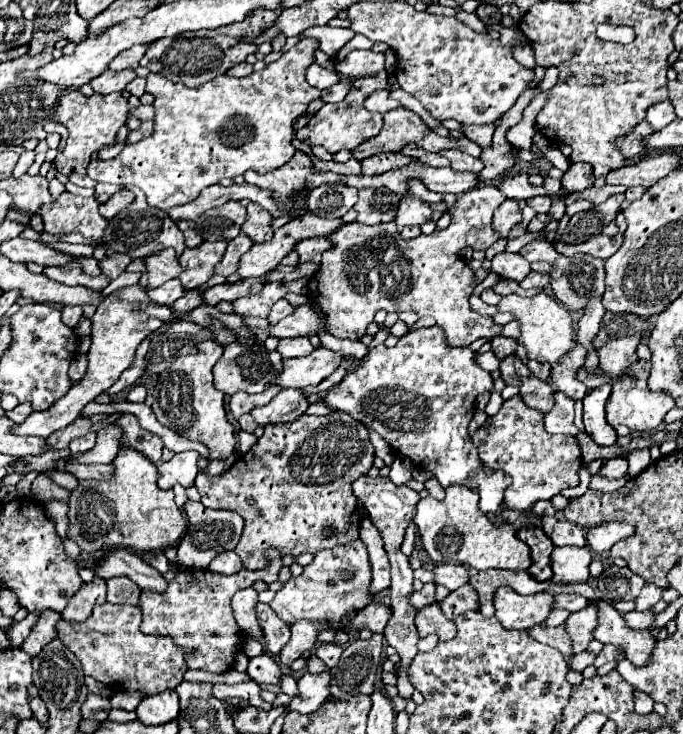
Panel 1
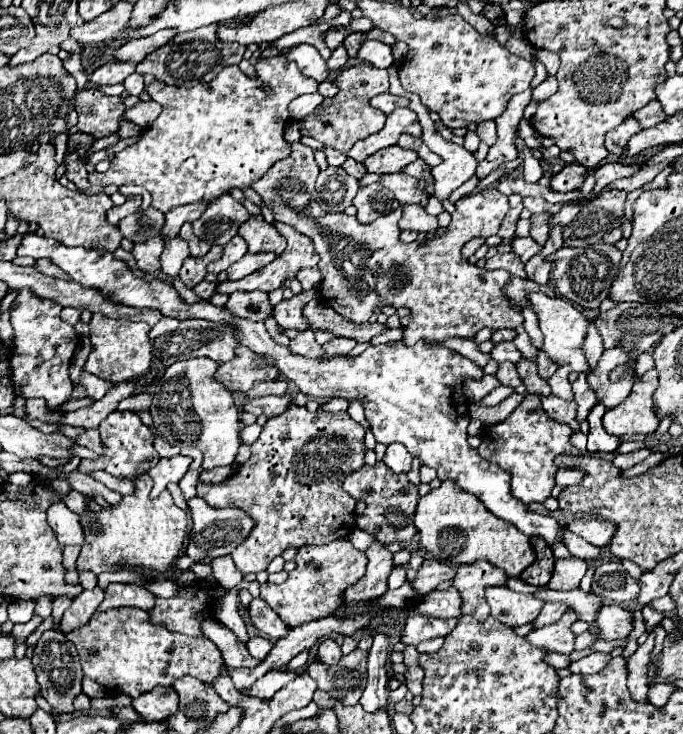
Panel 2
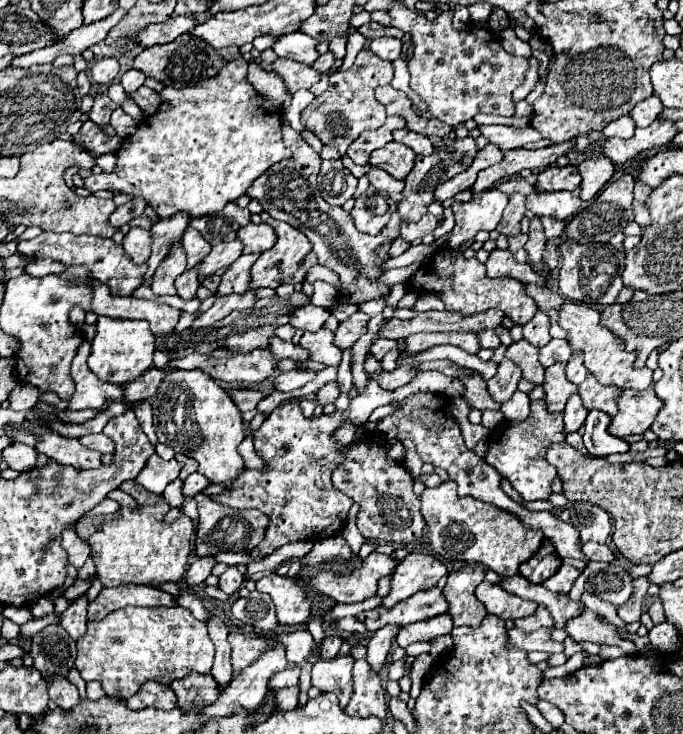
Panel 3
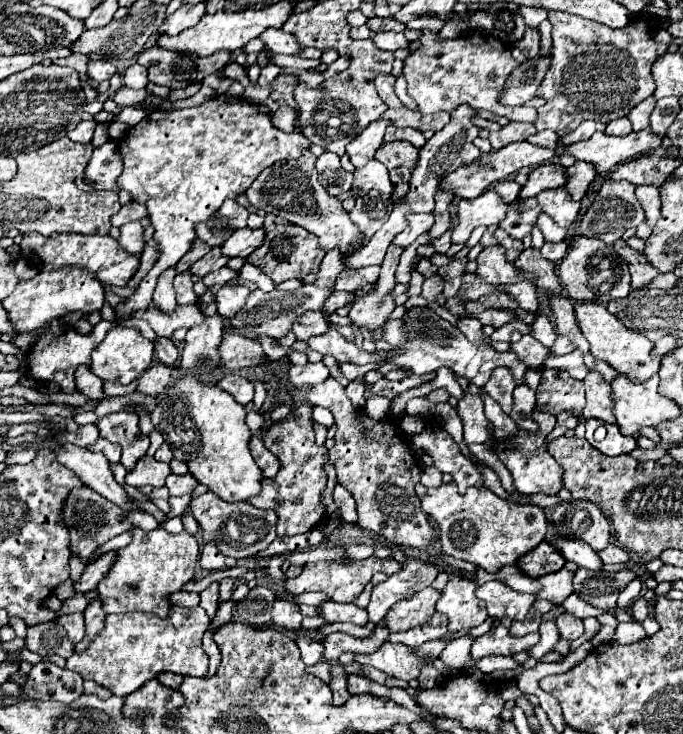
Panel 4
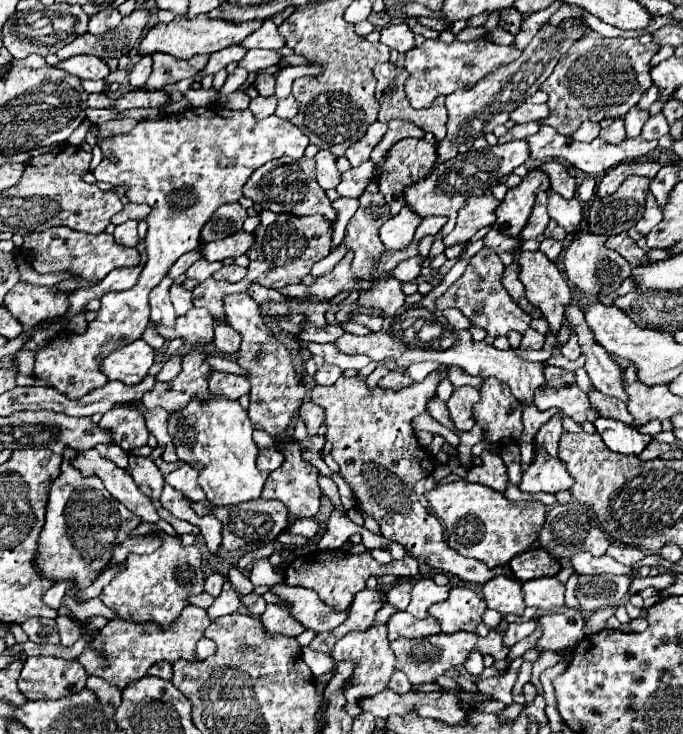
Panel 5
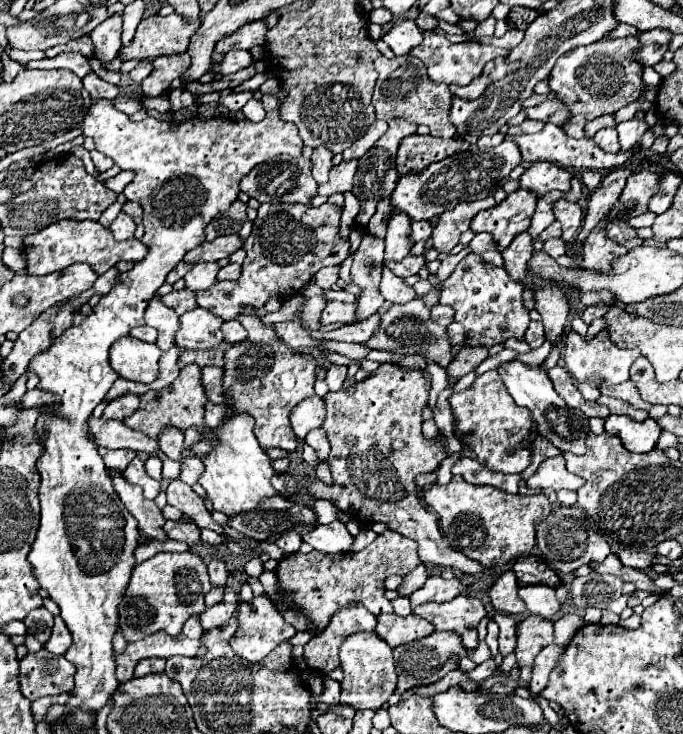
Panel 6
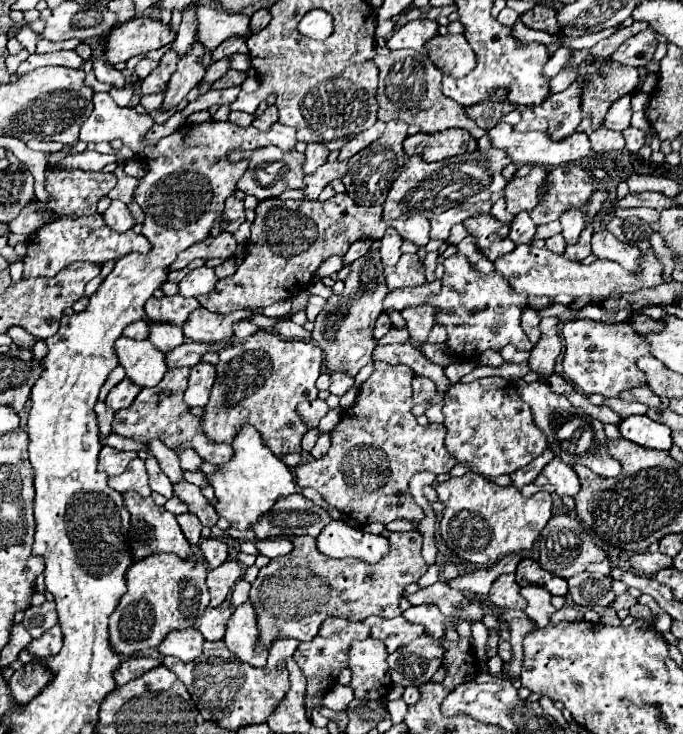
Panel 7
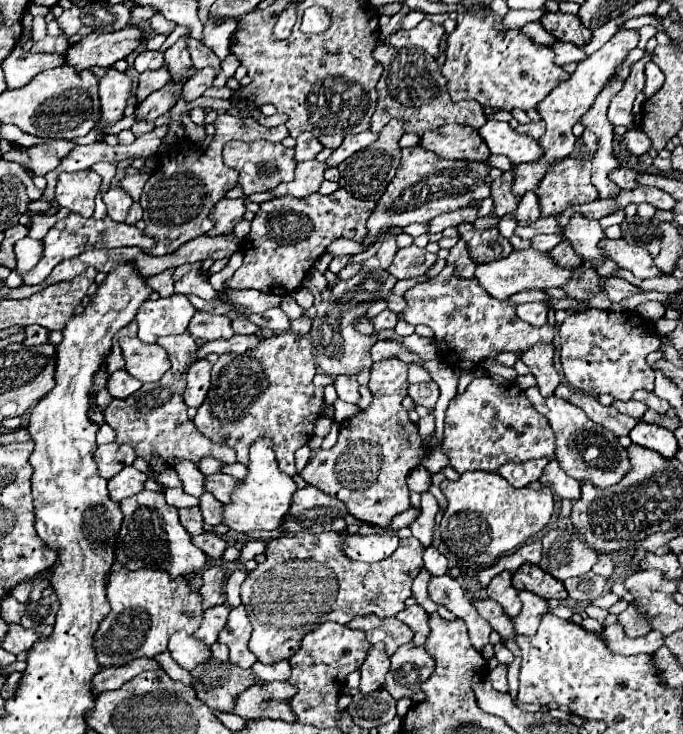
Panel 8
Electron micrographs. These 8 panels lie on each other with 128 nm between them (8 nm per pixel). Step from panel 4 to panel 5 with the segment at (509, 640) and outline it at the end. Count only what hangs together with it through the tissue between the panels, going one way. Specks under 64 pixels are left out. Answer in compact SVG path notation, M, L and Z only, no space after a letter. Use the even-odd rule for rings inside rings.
M492 628L486 638L478 638L472 632L454 632L454 634L442 634L440 632L434 636L426 636L422 640L398 638L392 642L392 650L396 654L396 670L402 670L412 684L434 682L448 668L452 668L456 664L464 664L472 648L478 648L482 654L492 654L495 661L505 659L506 654L508 654L508 648L502 646L502 632L496 628Z

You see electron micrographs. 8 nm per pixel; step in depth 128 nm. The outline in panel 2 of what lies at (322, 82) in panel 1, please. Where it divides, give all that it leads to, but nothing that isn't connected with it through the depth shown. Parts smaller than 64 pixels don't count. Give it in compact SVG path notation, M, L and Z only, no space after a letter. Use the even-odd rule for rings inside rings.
M296 44L296 46L292 46L292 48L284 54L284 58L296 62L304 76L310 76L310 78L314 78L314 80L318 80L318 82L324 82L324 80L328 78L328 74L330 74L330 70L326 68L326 60L320 56L320 52L318 52L312 44L304 44L304 46Z

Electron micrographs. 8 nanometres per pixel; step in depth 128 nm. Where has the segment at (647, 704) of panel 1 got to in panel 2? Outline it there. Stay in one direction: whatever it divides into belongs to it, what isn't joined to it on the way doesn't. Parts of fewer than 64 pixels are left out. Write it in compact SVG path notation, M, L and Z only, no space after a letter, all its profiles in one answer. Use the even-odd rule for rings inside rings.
M654 632L648 634L648 640L638 646L638 650L626 660L628 662L628 688L634 700L648 702L648 662L650 662L650 650L654 648Z

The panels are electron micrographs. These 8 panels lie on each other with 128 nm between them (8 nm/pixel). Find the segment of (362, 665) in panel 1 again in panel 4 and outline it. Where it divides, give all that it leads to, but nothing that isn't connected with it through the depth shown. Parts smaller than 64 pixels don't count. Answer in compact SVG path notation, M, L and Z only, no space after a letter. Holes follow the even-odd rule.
M332 664L330 668L330 674L332 674L332 680L330 680L330 690L334 694L334 704L336 706L342 706L348 698L348 690L346 690L346 672L340 664Z

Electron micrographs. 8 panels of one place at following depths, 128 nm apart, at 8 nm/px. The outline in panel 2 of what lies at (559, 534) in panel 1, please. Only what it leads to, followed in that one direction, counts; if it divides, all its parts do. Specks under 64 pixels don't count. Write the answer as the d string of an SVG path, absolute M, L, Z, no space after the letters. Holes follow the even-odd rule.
M566 530L566 536L564 536L564 544L566 544L566 548L570 550L572 556L578 556L578 558L582 558L586 562L598 560L598 556L602 552L602 548L594 548L594 544L582 540L580 536L576 536L576 534L568 532L568 530Z

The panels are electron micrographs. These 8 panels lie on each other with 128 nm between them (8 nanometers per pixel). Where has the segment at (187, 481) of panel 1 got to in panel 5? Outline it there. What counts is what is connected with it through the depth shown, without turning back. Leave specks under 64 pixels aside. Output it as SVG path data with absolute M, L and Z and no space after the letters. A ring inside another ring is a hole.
M130 456L130 464L126 470L132 474L132 478L138 486L148 486L152 490L152 500L160 498L164 478L162 478L162 472L158 470L158 466L154 464L152 458Z

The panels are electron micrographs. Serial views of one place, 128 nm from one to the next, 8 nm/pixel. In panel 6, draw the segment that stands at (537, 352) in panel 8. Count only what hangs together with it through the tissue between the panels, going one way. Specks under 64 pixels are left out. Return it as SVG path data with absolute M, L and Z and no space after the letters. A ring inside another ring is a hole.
M544 284L542 288L534 290L536 296L536 310L542 316L546 340L556 346L560 342L560 336L566 326L566 316L568 316L568 304L564 298L564 292L556 286Z

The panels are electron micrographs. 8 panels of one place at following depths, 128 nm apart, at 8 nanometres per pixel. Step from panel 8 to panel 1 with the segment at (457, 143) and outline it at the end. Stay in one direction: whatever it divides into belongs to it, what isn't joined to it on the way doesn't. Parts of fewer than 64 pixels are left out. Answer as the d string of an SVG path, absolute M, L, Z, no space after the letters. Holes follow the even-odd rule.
M396 152L396 154L376 154L376 156L362 160L362 174L384 174L388 170L402 168L410 162L412 162L410 156L404 156L400 152Z

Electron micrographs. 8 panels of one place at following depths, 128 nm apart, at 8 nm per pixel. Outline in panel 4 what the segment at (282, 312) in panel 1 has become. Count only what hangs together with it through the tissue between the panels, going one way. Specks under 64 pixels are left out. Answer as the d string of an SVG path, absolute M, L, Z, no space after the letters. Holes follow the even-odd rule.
M306 312L302 314L296 322L292 332L296 334L296 340L300 342L308 342L310 336L320 336L328 330L326 324L322 324L322 314L320 312Z

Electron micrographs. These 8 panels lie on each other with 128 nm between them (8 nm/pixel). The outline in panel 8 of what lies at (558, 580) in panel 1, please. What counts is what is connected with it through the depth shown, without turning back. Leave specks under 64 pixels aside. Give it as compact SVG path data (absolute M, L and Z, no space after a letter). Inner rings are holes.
M526 590L520 592L520 600L522 600L522 610L518 616L512 618L514 632L524 636L534 636L534 632L538 630L540 618L548 612L548 604L544 598Z

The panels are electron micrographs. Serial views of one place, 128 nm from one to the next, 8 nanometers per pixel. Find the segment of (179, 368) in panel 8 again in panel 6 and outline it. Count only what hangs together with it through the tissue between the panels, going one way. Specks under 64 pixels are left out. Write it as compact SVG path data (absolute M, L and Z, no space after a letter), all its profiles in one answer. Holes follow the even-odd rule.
M158 294L154 296L154 300L146 308L146 324L154 326L158 330L156 344L160 350L166 352L174 346L174 336L178 330L178 316L160 302Z

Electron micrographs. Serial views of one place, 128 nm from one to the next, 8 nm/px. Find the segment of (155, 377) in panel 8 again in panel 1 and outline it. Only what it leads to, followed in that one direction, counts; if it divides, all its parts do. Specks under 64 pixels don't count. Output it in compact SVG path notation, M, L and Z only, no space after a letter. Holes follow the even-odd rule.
M140 284L136 286L128 286L122 288L114 294L110 294L96 310L96 314L92 316L92 346L88 350L88 368L86 374L82 376L80 382L76 382L66 396L62 396L60 400L56 400L56 404L52 404L46 412L32 412L28 416L26 422L14 426L14 434L20 436L40 436L40 438L48 438L54 430L58 428L66 428L80 412L82 408L92 402L98 394L106 392L118 378L120 374L132 366L134 358L136 358L136 348L140 346L140 342L156 328L160 328L160 320L146 316L144 312L140 312L140 302L146 300L146 292L140 288Z

